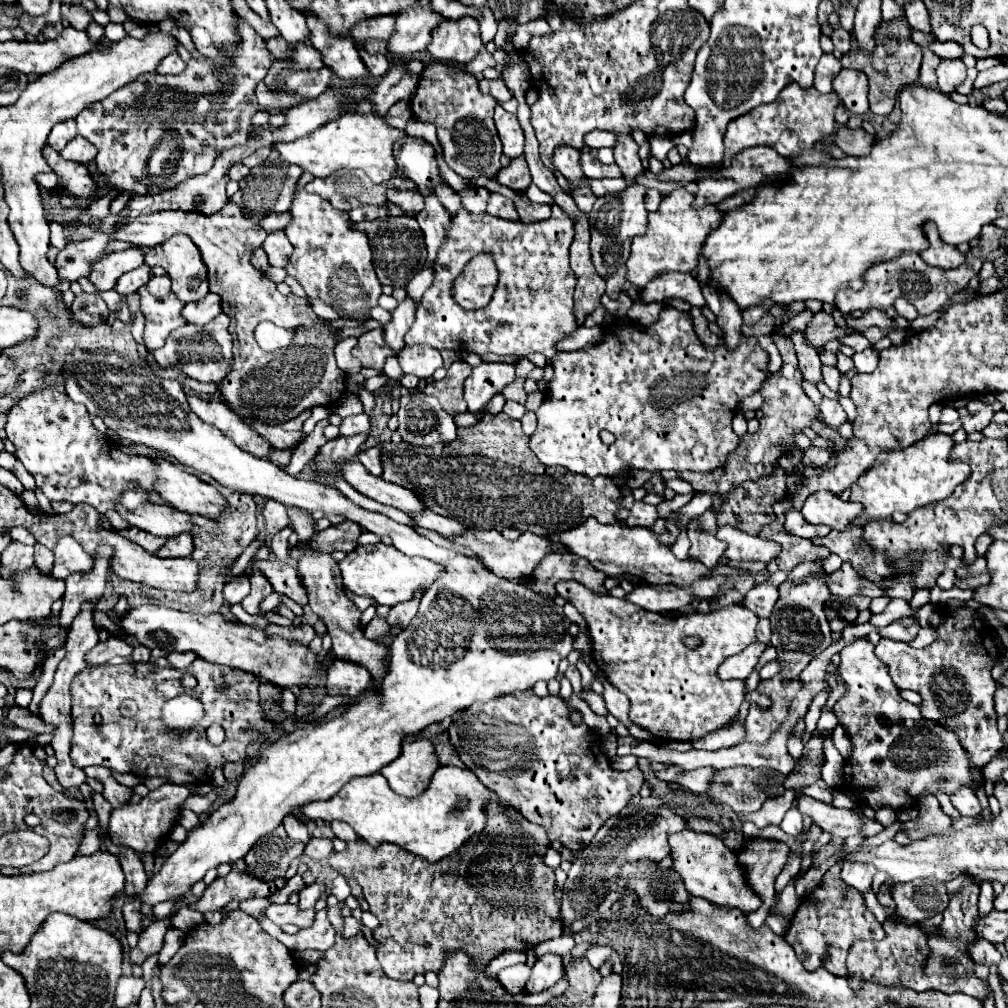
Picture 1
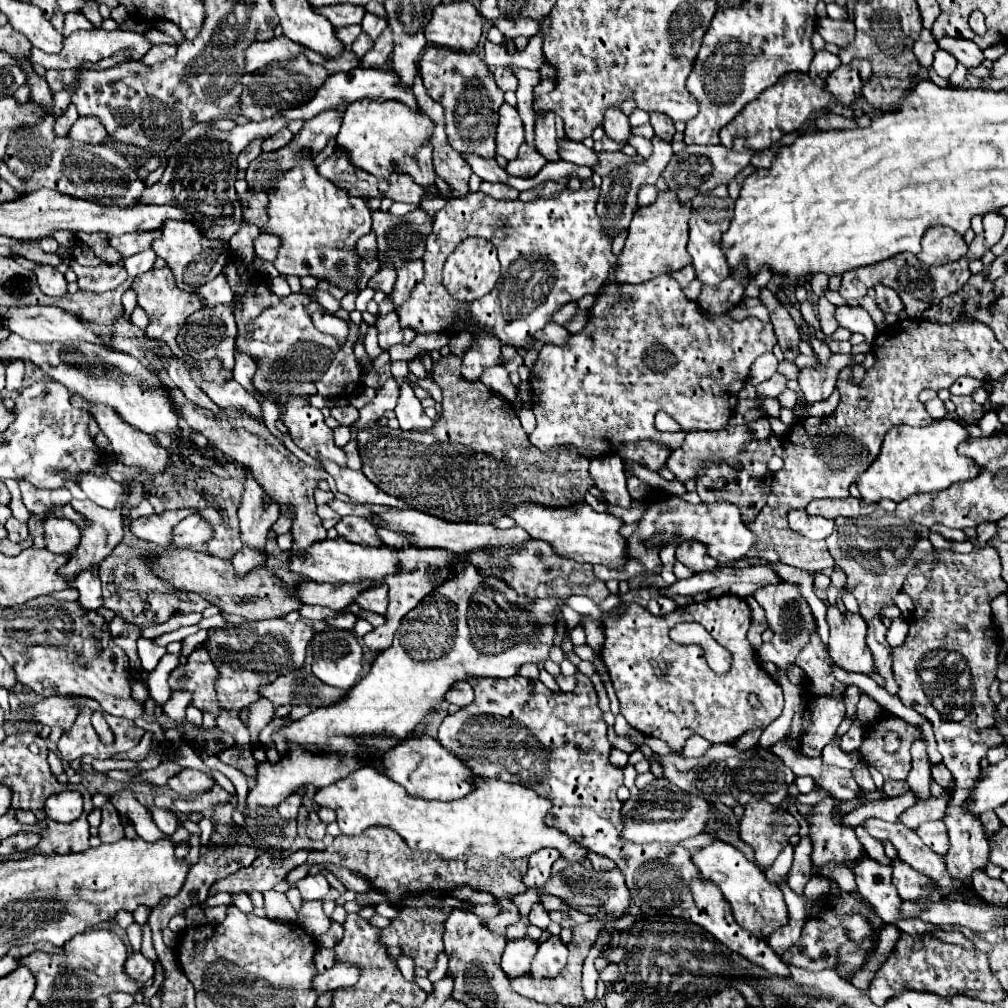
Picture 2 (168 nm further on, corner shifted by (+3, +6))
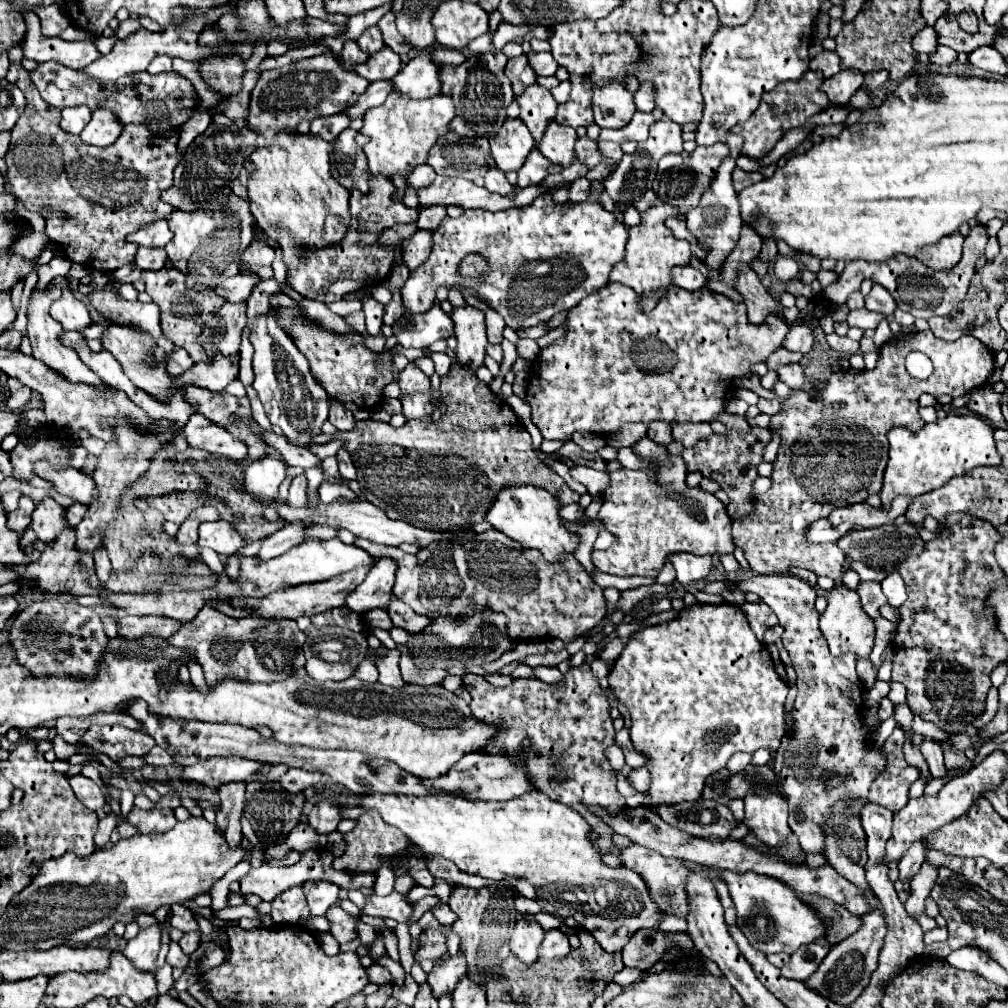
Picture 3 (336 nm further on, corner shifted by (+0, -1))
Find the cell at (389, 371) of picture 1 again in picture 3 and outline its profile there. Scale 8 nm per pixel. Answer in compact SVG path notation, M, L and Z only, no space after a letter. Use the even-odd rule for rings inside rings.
M362 297L360 301L362 301L364 315L366 315L366 329L368 329L368 333L378 335L380 333L380 327L382 327L382 311L384 311L384 305L380 305L372 297Z

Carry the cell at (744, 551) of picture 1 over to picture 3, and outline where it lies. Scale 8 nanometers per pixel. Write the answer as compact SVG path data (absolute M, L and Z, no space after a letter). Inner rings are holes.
M648 435L642 437L632 445L632 451L636 453L638 459L652 461L654 467L650 469L618 469L610 475L610 487L602 495L602 509L598 511L600 521L604 523L606 531L610 531L616 537L616 543L610 549L604 551L592 551L592 563L608 573L608 575L644 575L644 577L658 577L662 565L666 563L668 555L688 551L694 555L714 555L716 551L720 555L732 553L734 543L732 543L732 519L726 513L726 507L708 491L700 487L688 487L686 485L686 461L680 455L670 455L664 445L652 441Z

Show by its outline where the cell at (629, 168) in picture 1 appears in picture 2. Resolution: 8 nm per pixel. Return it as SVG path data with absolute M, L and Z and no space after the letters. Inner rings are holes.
M609 110L609 112L605 112L603 128L605 128L607 136L611 140L615 140L617 144L621 144L621 146L625 146L629 142L629 138L633 136L631 134L631 126L629 126L629 118L621 110Z

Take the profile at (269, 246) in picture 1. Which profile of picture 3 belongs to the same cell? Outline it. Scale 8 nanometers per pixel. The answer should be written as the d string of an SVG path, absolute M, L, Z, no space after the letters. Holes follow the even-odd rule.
M250 243L242 255L242 259L254 267L258 265L272 265L274 261L274 249L268 243Z

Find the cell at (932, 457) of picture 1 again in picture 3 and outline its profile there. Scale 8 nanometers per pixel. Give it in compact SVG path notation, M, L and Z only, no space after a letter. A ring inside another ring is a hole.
M946 415L944 419L936 419L932 423L926 423L916 433L904 429L904 427L894 427L888 433L888 441L890 441L890 461L888 461L888 467L884 473L884 487L880 491L884 509L890 507L892 499L896 495L918 497L918 495L930 493L930 491L946 485L952 477L958 477L962 473L966 473L968 469L982 467L982 465L1000 465L1000 461L1002 461L1000 453L996 451L994 429L978 415Z

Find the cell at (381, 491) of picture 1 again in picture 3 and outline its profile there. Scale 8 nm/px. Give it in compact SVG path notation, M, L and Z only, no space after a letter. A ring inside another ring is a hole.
M268 309L260 313L250 325L250 343L254 345L254 389L266 409L266 415L272 425L278 425L284 435L292 441L300 441L302 447L312 443L312 437L318 435L322 423L328 419L328 393L316 381L310 371L306 357L292 343L288 333L278 325L276 311Z

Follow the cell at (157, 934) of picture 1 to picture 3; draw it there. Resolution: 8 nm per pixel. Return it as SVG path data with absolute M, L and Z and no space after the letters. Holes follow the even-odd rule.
M230 781L218 787L222 811L216 813L216 825L224 833L232 849L240 845L240 819L244 815L244 791L246 791L246 781Z

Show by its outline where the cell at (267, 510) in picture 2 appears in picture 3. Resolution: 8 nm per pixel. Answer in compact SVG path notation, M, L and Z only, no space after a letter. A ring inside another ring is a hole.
M260 457L246 465L246 489L252 495L276 497L278 487L284 481L286 465L274 457Z

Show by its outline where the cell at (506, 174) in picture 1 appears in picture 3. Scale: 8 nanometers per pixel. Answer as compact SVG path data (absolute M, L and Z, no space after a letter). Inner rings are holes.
M532 149L532 153L528 155L528 161L518 171L518 187L538 185L544 181L544 177L548 173L561 172L562 170L563 167L560 164L552 164L542 153L536 153L536 149Z

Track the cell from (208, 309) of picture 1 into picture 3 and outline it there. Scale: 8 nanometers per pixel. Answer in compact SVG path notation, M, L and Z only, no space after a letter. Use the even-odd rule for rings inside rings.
M238 273L236 277L230 277L230 279L222 281L218 287L214 287L214 291L230 303L240 303L250 297L250 293L258 285L258 281L260 281L260 277L256 273L254 275Z

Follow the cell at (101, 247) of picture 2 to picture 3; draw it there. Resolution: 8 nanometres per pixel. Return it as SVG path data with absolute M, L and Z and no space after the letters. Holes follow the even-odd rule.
M18 45L8 49L10 67L6 81L14 83L26 97L26 109L20 121L12 129L12 143L8 149L8 181L12 193L24 203L28 211L38 211L46 219L46 235L52 243L58 243L64 255L88 269L112 273L118 267L133 263L138 245L126 241L126 235L148 225L156 219L168 217L174 207L160 199L164 189L174 185L174 169L182 161L184 153L178 149L178 133L170 131L164 137L152 133L146 125L126 125L118 141L110 147L88 147L80 137L64 133L60 129L60 111L48 105L38 89L28 81L28 71L22 67L22 49Z

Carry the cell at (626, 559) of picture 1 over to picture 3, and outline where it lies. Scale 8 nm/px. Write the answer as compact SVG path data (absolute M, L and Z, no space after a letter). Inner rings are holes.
M510 485L498 491L496 501L486 511L486 521L500 533L522 543L528 549L540 551L546 561L562 561L578 545L578 535L560 525L560 503L548 491L534 485Z

